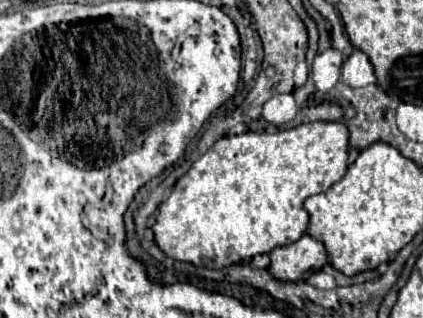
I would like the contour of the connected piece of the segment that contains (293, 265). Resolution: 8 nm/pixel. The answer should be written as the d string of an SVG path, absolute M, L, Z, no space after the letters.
M305 233L299 241L275 247L271 253L269 273L281 281L299 281L305 271L313 267L313 271L321 271L327 263L327 249L325 245Z

